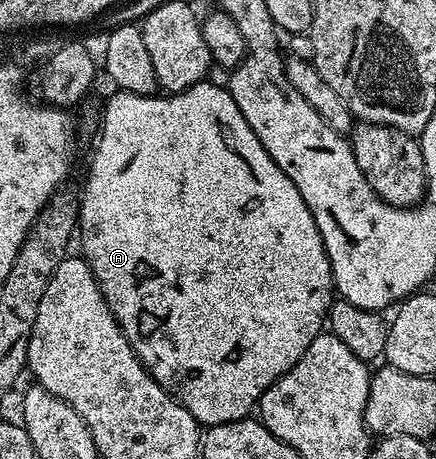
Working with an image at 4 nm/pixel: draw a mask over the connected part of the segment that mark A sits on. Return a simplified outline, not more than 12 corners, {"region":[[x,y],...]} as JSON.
{"region":[[227,86],[121,91],[77,232],[140,363],[249,418],[327,324]]}

